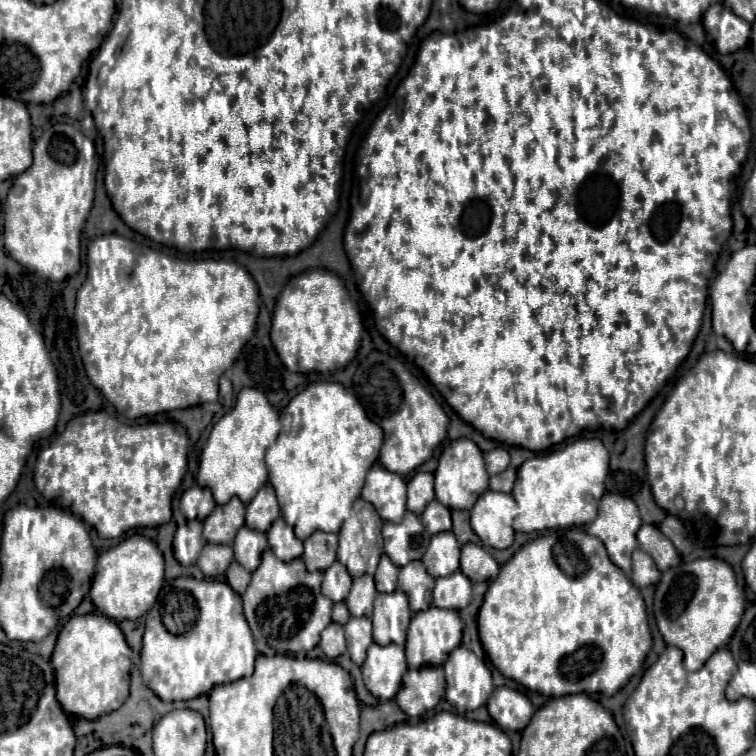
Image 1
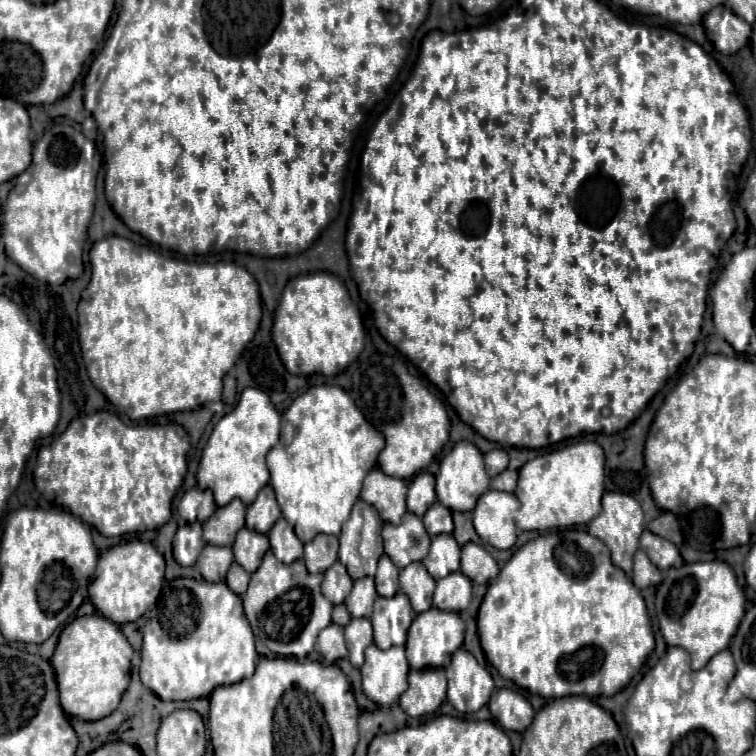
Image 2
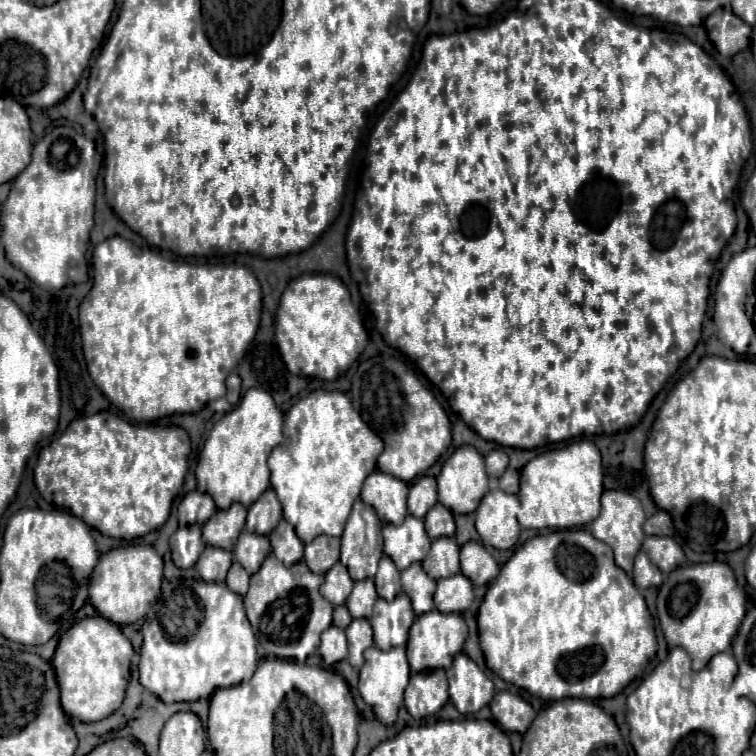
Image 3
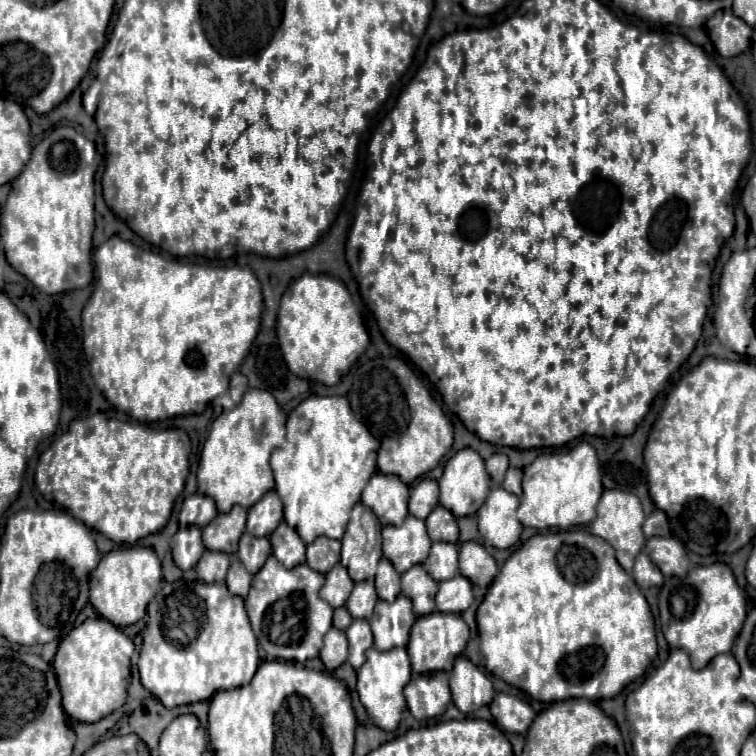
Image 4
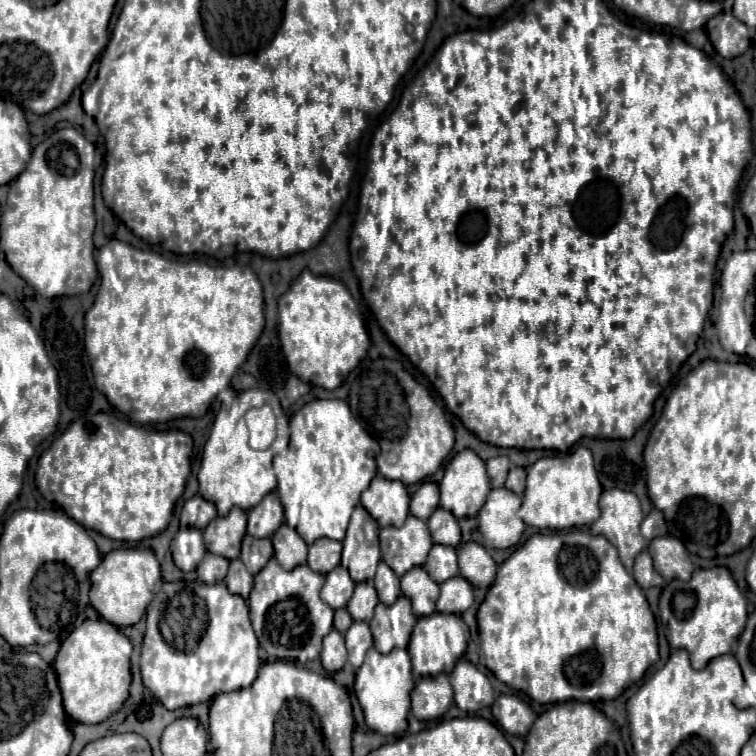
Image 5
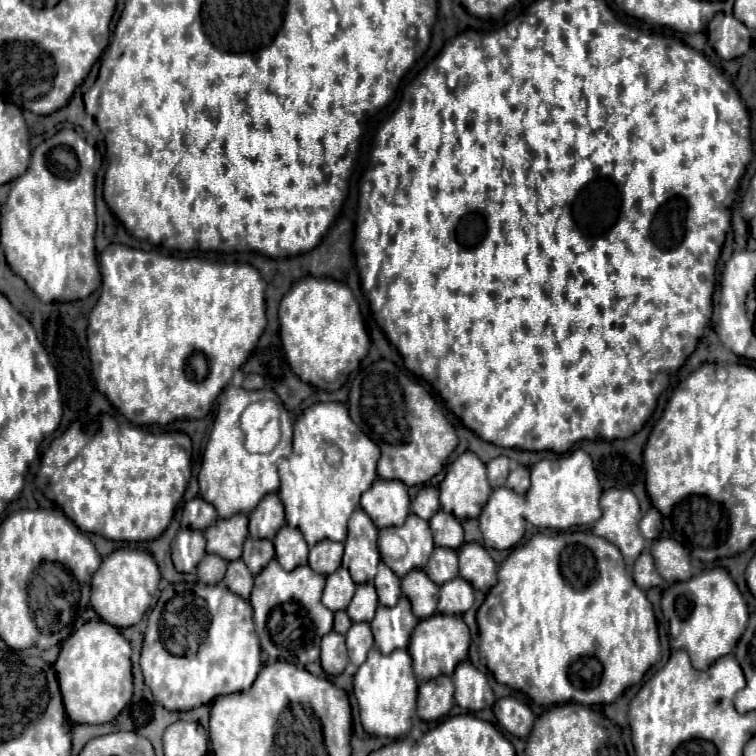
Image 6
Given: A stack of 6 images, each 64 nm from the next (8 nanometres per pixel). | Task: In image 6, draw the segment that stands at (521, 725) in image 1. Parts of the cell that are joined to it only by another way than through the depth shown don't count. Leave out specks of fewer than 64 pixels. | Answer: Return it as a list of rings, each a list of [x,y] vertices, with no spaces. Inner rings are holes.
[[[514,696],[496,700],[494,714],[496,714],[498,724],[506,732],[510,732],[510,734],[514,734],[516,738],[522,738],[522,740],[530,734],[534,718],[536,718],[532,714],[532,710],[524,702],[520,702],[518,698],[514,698]]]

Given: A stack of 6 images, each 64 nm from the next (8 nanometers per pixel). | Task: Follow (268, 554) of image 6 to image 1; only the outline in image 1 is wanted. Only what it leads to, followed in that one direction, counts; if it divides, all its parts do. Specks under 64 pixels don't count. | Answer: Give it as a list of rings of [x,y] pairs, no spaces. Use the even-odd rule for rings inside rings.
[[[240,528],[234,540],[234,558],[240,566],[248,568],[248,572],[254,572],[260,564],[262,552],[268,548],[268,540],[264,532],[252,532],[252,528]]]

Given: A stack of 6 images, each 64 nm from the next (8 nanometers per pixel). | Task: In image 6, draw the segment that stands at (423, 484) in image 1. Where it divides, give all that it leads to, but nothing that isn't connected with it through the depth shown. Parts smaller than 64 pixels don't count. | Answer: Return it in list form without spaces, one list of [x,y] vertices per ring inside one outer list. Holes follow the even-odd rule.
[[[422,488],[418,496],[410,504],[412,514],[420,516],[422,520],[430,520],[438,510],[440,510],[440,500],[438,500],[438,488]]]

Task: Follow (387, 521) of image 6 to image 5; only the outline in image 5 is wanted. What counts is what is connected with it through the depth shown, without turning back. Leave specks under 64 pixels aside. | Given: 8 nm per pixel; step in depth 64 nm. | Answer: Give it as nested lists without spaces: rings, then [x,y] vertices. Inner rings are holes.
[[[376,476],[362,492],[362,506],[378,522],[380,528],[400,526],[408,516],[410,496],[400,480]]]

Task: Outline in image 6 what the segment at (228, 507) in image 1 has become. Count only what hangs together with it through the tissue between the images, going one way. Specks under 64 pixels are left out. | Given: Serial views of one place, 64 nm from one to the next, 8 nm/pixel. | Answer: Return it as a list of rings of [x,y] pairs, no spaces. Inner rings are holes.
[[[234,514],[232,518],[218,518],[204,530],[206,552],[212,552],[224,560],[238,560],[242,556],[242,544],[248,536],[248,514]]]

